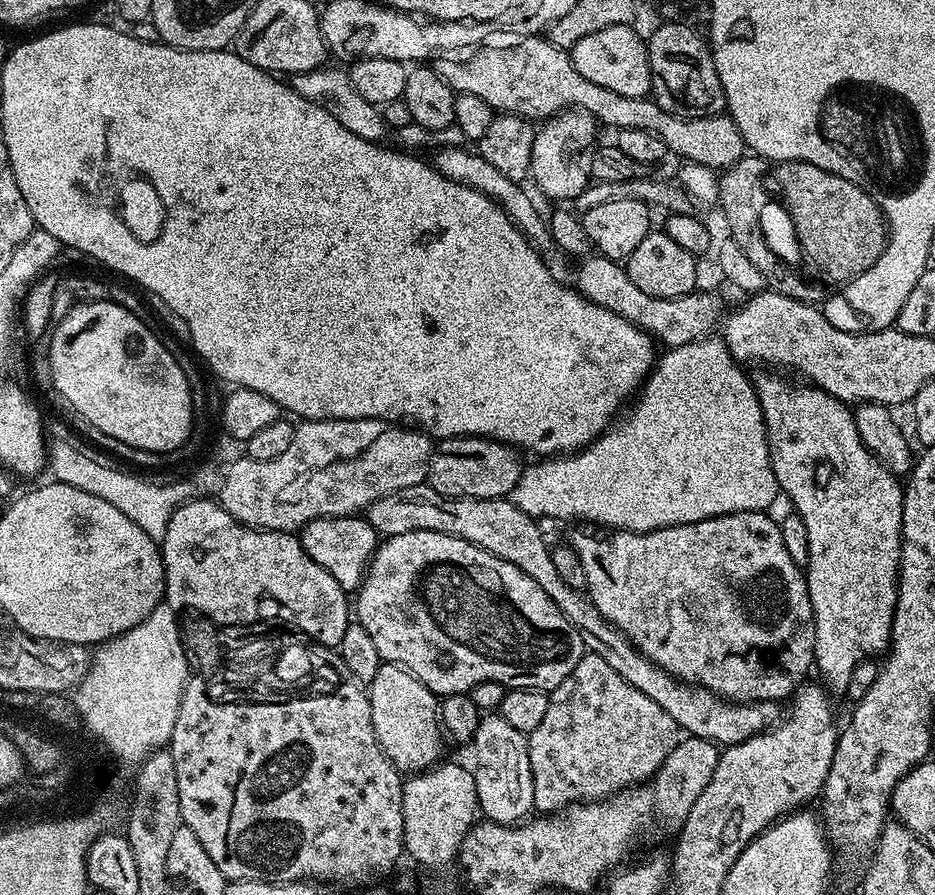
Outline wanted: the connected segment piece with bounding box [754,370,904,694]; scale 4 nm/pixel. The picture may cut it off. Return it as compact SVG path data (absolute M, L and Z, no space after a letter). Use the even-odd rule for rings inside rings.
M764 370L760 377L755 377L754 383L758 402L762 406L762 418L768 435L768 453L774 470L774 478L780 484L780 491L786 497L792 499L795 515L806 522L806 534L810 537L810 558L806 565L808 578L808 593L814 610L814 661L815 671L820 671L819 679L822 681L829 693L847 693L850 674L854 674L854 666L858 666L863 660L879 657L887 653L892 643L892 623L896 610L896 599L898 598L898 586L900 585L900 539L902 538L902 510L904 509L904 489L901 481L862 442L858 434L858 426L854 426L852 417L853 409L843 404L838 398L826 394L822 389L807 382L795 384L792 380L783 380L783 375L772 370Z

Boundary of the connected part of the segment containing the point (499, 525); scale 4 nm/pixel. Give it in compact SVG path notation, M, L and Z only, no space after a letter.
M425 482L378 498L366 509L366 521L377 534L384 538L410 534L414 530L430 530L447 536L457 536L518 566L522 574L534 578L534 582L538 582L538 586L546 590L550 602L554 602L554 606L558 606L558 610L562 610L566 619L580 631L585 649L598 654L598 658L605 660L617 674L622 674L622 678L626 678L626 682L630 682L634 690L642 690L646 698L658 702L658 706L662 706L662 710L666 710L666 714L674 718L677 729L683 730L687 735L711 740L717 746L727 746L746 742L746 738L754 738L765 732L767 728L776 727L782 719L781 705L777 701L725 700L717 692L678 680L654 662L650 662L650 658L643 656L614 625L606 622L602 614L598 614L598 610L581 589L572 588L566 582L562 582L562 576L554 567L552 548L544 541L544 536L536 525L539 523L525 512L518 510L511 499L449 500L447 496L438 494Z

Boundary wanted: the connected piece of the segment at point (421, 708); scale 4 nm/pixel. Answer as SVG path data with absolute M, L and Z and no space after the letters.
M381 663L378 674L374 674L366 691L378 746L393 767L404 774L417 774L432 768L441 759L442 729L436 693L405 668L386 663Z

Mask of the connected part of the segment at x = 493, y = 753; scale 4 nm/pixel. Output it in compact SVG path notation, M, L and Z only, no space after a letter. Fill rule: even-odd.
M488 714L479 721L477 730L470 741L472 756L476 759L474 775L476 778L476 802L481 813L485 812L487 819L494 824L521 823L533 811L534 778L530 770L530 754L528 753L528 737L525 733L514 730L506 718L498 714Z

